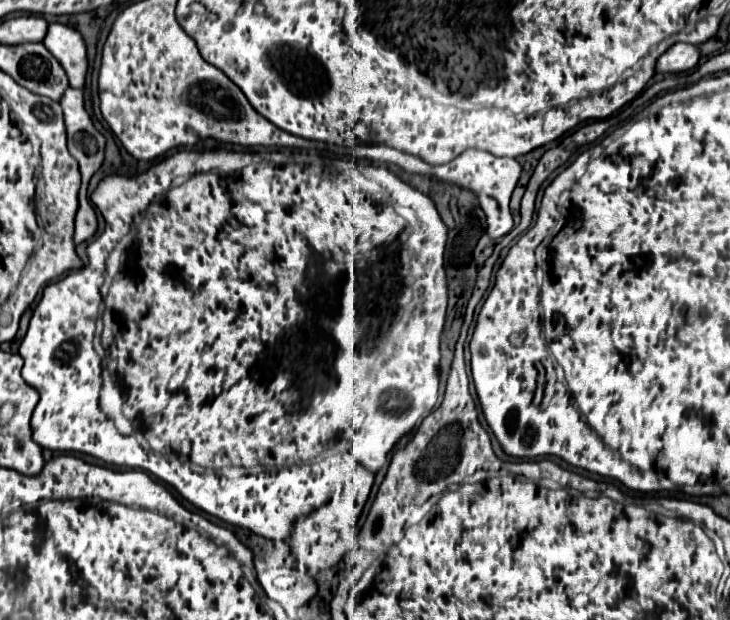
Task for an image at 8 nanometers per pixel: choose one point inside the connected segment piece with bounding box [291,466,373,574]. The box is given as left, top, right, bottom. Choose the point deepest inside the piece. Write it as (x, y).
(319, 541)

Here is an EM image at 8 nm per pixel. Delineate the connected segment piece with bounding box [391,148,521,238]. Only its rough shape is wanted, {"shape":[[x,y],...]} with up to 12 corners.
{"shape":[[391,148],[391,164],[479,196],[487,232],[513,228],[517,160],[471,148],[443,166]]}

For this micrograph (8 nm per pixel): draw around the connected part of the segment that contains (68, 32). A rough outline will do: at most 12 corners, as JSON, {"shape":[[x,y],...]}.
{"shape":[[51,24],[45,48],[61,62],[71,88],[83,88],[87,46],[83,36]]}

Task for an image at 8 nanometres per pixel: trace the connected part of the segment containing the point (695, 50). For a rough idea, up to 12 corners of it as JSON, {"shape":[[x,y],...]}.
{"shape":[[673,44],[657,72],[685,72],[697,66],[699,46]]}

